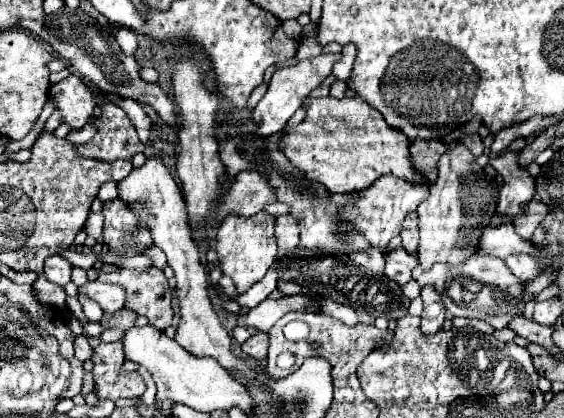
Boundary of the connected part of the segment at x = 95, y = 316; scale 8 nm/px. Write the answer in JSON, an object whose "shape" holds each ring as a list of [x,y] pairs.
{"shape":[[[80,298],[80,304],[82,304],[82,308],[84,308],[84,314],[86,314],[86,318],[88,320],[100,320],[102,318],[102,310],[100,310],[100,306],[94,302],[94,300],[90,300],[90,298]]]}

